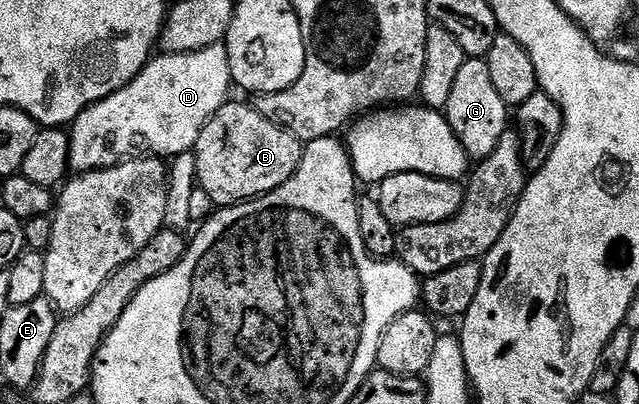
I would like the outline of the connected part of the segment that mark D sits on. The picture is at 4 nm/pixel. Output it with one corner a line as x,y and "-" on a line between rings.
223,43
215,44
209,48
203,48
197,52
170,52
157,55
155,58
149,60
148,65
146,65
131,82
126,86
122,86
122,90
118,90
114,94
102,98
97,104
91,104
91,106
70,125
70,135
68,137
70,156
68,163
71,171
79,174
81,172
97,172
100,168
115,168
120,161
135,157
137,154
147,154
152,158
175,158
181,156
184,152
192,152
196,147
198,138
202,134
202,130
206,126
208,119
214,115
223,104
229,103
230,96
228,96
228,91
233,91
233,88
232,75
230,74
230,58
228,57
227,47
225,47

